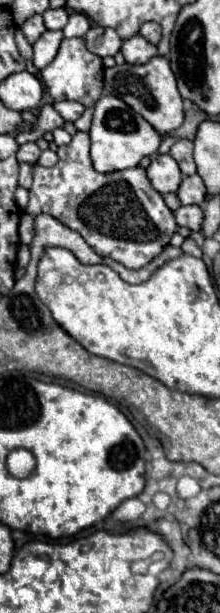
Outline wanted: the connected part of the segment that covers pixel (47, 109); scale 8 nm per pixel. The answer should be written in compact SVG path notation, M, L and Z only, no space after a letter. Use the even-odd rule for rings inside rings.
M43 106L39 116L37 116L37 122L33 124L33 128L29 132L21 132L17 136L17 142L19 144L25 144L25 142L35 142L39 138L43 138L45 132L53 132L55 128L61 128L65 120L61 120L61 116L57 114L57 110L53 106Z

